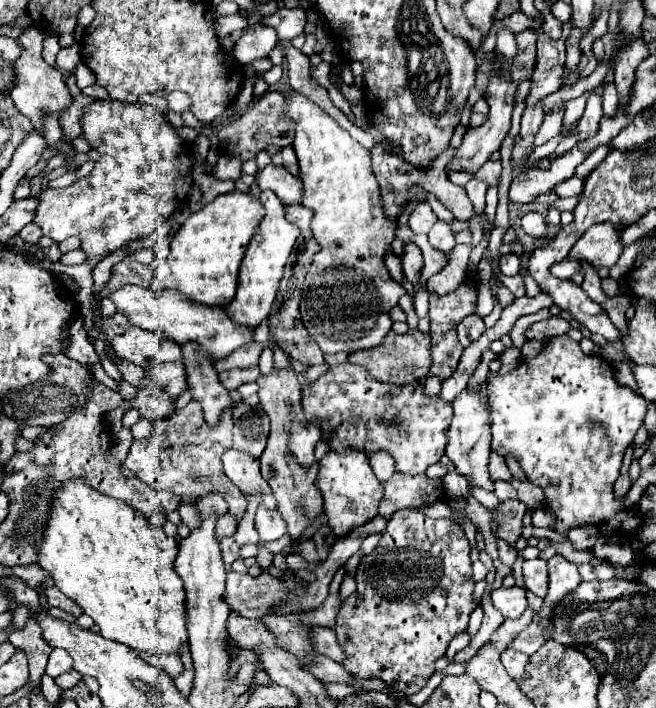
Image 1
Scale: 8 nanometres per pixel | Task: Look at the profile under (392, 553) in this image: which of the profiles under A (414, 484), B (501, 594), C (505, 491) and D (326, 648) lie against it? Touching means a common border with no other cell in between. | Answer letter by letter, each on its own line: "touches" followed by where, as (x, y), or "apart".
A: touches (400, 509)
B: apart
C: apart
D: touches (340, 645)

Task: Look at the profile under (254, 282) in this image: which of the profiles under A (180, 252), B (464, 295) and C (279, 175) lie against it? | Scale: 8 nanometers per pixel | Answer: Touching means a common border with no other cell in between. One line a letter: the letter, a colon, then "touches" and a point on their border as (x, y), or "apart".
A: touches (245, 250)
B: apart
C: touches (275, 195)

